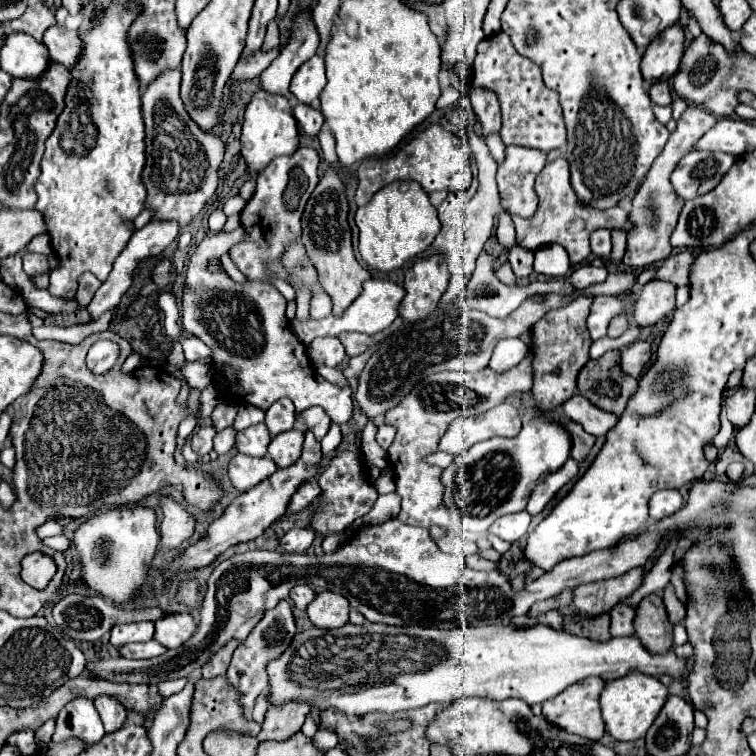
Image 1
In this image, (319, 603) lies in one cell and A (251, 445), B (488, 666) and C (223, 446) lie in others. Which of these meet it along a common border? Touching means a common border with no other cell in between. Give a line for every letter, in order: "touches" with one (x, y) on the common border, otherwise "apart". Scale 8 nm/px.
A: apart
B: touches (330, 628)
C: apart

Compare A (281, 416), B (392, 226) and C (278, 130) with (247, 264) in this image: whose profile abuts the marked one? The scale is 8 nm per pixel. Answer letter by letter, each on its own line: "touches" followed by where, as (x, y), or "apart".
A: apart
B: apart
C: touches (276, 157)

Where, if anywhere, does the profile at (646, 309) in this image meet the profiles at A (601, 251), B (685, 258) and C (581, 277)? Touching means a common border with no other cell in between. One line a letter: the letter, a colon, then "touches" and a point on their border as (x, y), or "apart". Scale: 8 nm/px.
A: apart
B: touches (667, 281)
C: apart

